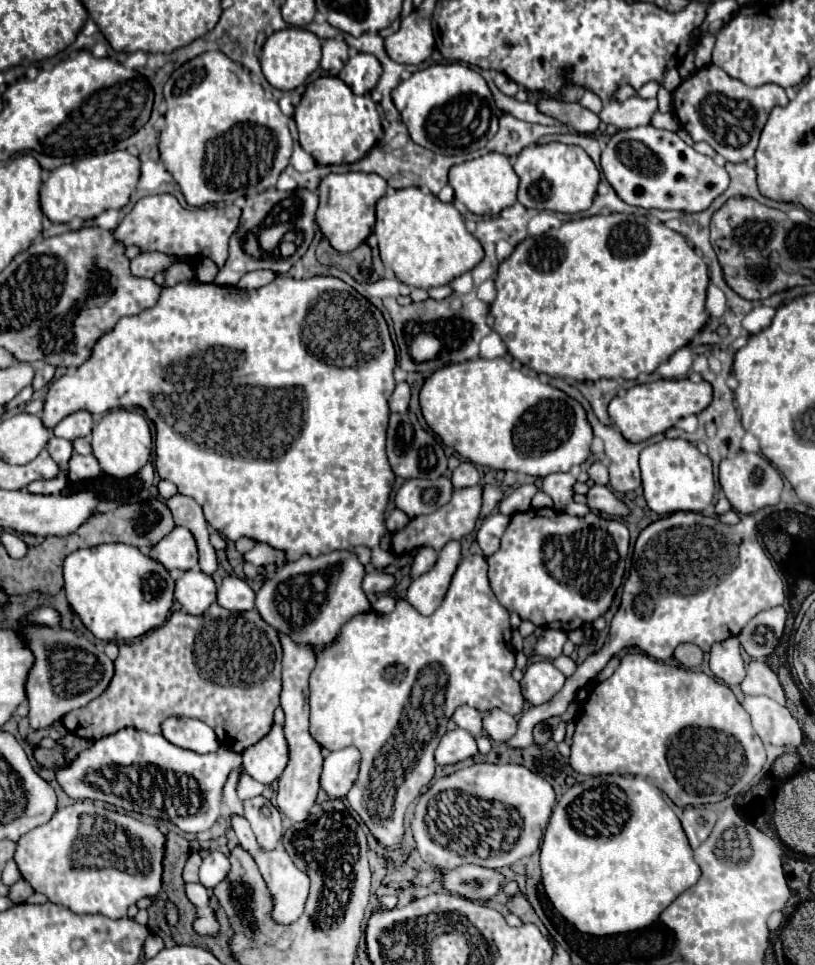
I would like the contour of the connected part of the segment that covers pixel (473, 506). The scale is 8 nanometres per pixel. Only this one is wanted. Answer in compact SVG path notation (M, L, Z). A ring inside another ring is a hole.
M471 486L467 490L455 490L453 498L447 506L435 510L435 514L413 518L405 528L391 534L391 550L393 554L409 554L419 546L433 546L435 550L443 548L449 540L463 540L467 534L475 530L477 518L481 510L481 486Z

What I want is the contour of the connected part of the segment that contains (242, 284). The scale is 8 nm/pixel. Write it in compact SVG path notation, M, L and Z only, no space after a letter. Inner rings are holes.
M257 270L257 272L249 272L239 280L239 288L261 288L265 284L269 284L275 278L275 272L271 270Z

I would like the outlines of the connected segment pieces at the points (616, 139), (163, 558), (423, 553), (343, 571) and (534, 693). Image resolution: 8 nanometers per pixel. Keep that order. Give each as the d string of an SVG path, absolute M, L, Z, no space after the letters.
M637 126L615 132L603 154L601 168L619 198L631 206L701 212L729 186L729 174L713 158L695 152L675 132Z
M177 526L151 548L149 558L165 566L167 570L197 568L195 538L187 528Z
M421 548L417 554L415 554L415 560L413 560L413 566L411 566L411 576L421 576L425 572L429 572L439 560L439 554L433 550L433 548Z
M347 550L319 558L303 556L295 562L287 562L263 582L255 598L255 608L279 634L289 636L295 644L311 646L319 654L337 642L343 624L361 612L371 612L371 602L361 588L363 576L363 564Z
M541 660L527 666L521 680L521 694L529 704L539 706L549 702L563 688L563 684L565 674L559 672L549 660Z

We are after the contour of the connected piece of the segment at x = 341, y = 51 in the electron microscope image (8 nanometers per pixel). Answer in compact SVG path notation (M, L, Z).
M323 40L323 58L321 58L321 68L331 72L331 74L339 74L339 70L343 68L343 64L347 62L349 54L347 54L347 44L343 40Z

